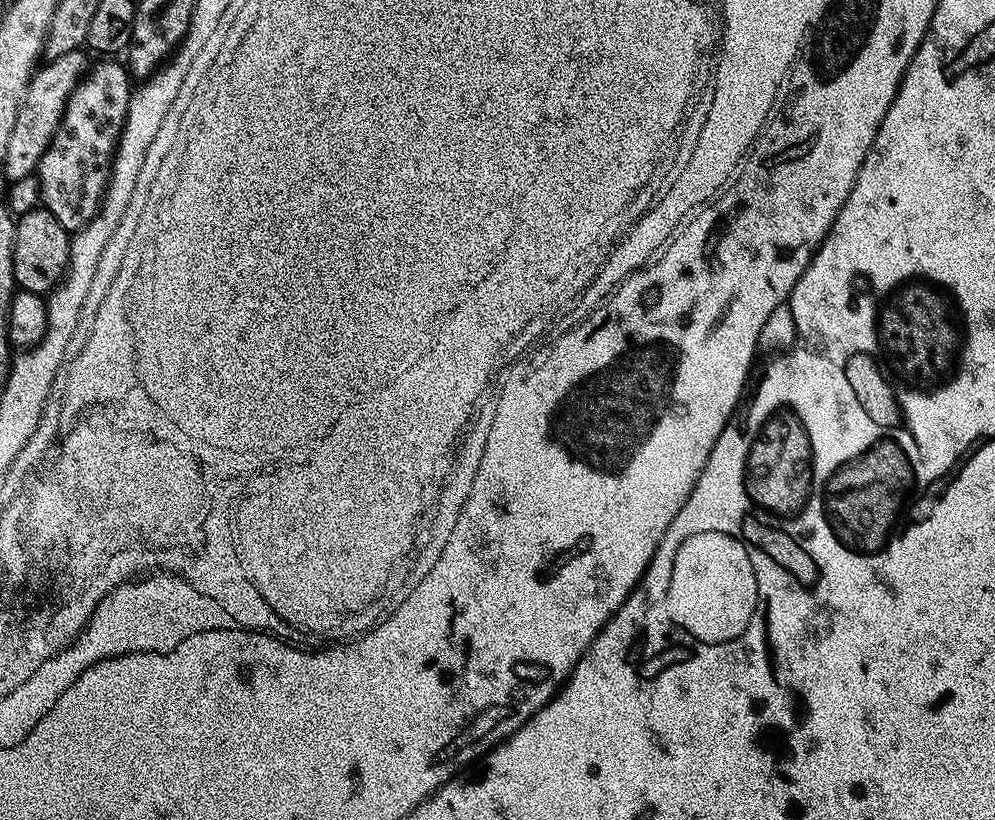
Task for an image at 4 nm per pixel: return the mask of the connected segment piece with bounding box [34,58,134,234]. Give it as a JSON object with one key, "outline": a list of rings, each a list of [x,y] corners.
{"outline":[[[104,58],[99,61],[101,64],[93,63],[87,69],[86,75],[70,94],[58,130],[46,154],[42,154],[40,164],[34,173],[39,181],[43,207],[48,208],[50,214],[54,214],[54,218],[58,218],[58,222],[62,222],[62,226],[70,234],[79,232],[96,217],[101,209],[101,201],[105,197],[109,176],[112,174],[113,157],[117,152],[117,144],[126,122],[127,108],[130,106],[134,91],[134,84],[131,84],[133,81],[130,79],[127,67],[121,61],[119,64],[118,61],[119,59],[116,58]]]}

